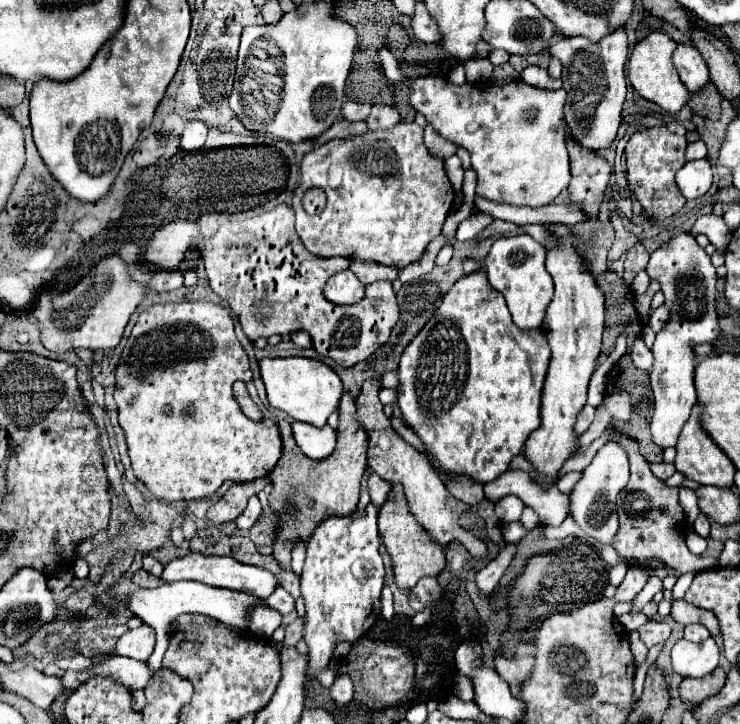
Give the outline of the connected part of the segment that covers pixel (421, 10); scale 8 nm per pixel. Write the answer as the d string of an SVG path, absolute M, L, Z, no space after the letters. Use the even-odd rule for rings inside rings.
M423 2L415 4L415 12L411 14L411 28L413 28L417 40L421 40L421 42L431 44L431 42L439 40L439 30L435 28L435 20L431 20Z

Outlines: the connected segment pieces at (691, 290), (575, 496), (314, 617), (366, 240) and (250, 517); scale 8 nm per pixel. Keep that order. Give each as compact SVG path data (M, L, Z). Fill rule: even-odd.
M679 232L661 244L649 258L647 274L651 280L661 284L665 294L665 306L671 312L671 318L665 322L661 332L657 332L653 344L655 368L651 372L651 388L655 396L655 414L651 418L653 442L661 448L675 446L677 436L683 424L689 418L691 406L697 402L695 392L695 346L709 344L719 336L719 322L715 310L715 284L717 272L711 264L707 252L697 244L695 236L689 232Z
M607 442L593 458L593 462L583 470L581 482L575 484L571 492L571 516L581 526L581 530L603 542L611 544L617 534L617 512L615 512L615 494L619 494L629 480L629 460L623 448L615 442Z
M369 504L365 512L347 518L325 518L307 540L307 558L301 572L301 596L305 600L303 640L309 648L307 680L315 680L329 666L337 644L355 644L381 614L379 596L385 572L379 554L377 518L377 508Z
M397 124L395 128L391 130L379 130L379 132L367 132L367 134L361 134L361 136L349 136L349 138L343 138L343 140L329 140L325 142L321 148L315 148L311 150L309 154L305 154L303 162L301 162L301 184L297 186L297 190L293 192L293 210L295 210L295 230L301 238L301 242L305 244L305 248L315 254L315 256L323 256L323 258L333 258L333 256L341 256L341 258L349 258L349 260L373 260L373 262L379 262L379 264L385 264L385 266L391 266L391 268L397 268L397 270L403 270L407 268L409 264L413 262L419 262L421 256L427 252L427 246L431 240L435 240L439 234L441 234L441 226L447 218L447 214L451 212L453 208L453 202L455 202L455 190L445 174L445 166L443 166L443 160L433 156L427 146L423 144L423 128L417 126L417 124ZM309 188L319 188L327 194L327 206L323 208L321 214L317 216L307 216L303 206L301 206L301 198L303 194L309 190Z
M253 496L249 500L247 508L243 510L243 514L235 520L235 524L237 524L237 528L251 528L259 518L261 518L261 502L257 496Z

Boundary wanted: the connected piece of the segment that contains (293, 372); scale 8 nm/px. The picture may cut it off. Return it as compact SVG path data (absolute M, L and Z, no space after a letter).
M263 358L259 368L267 388L269 404L277 410L283 410L289 418L323 428L329 416L339 408L343 384L327 364L311 358Z

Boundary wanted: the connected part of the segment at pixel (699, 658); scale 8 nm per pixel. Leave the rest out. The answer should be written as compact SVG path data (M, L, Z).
M713 638L693 644L689 640L679 640L671 650L673 668L683 678L701 678L711 674L719 666L719 648Z

